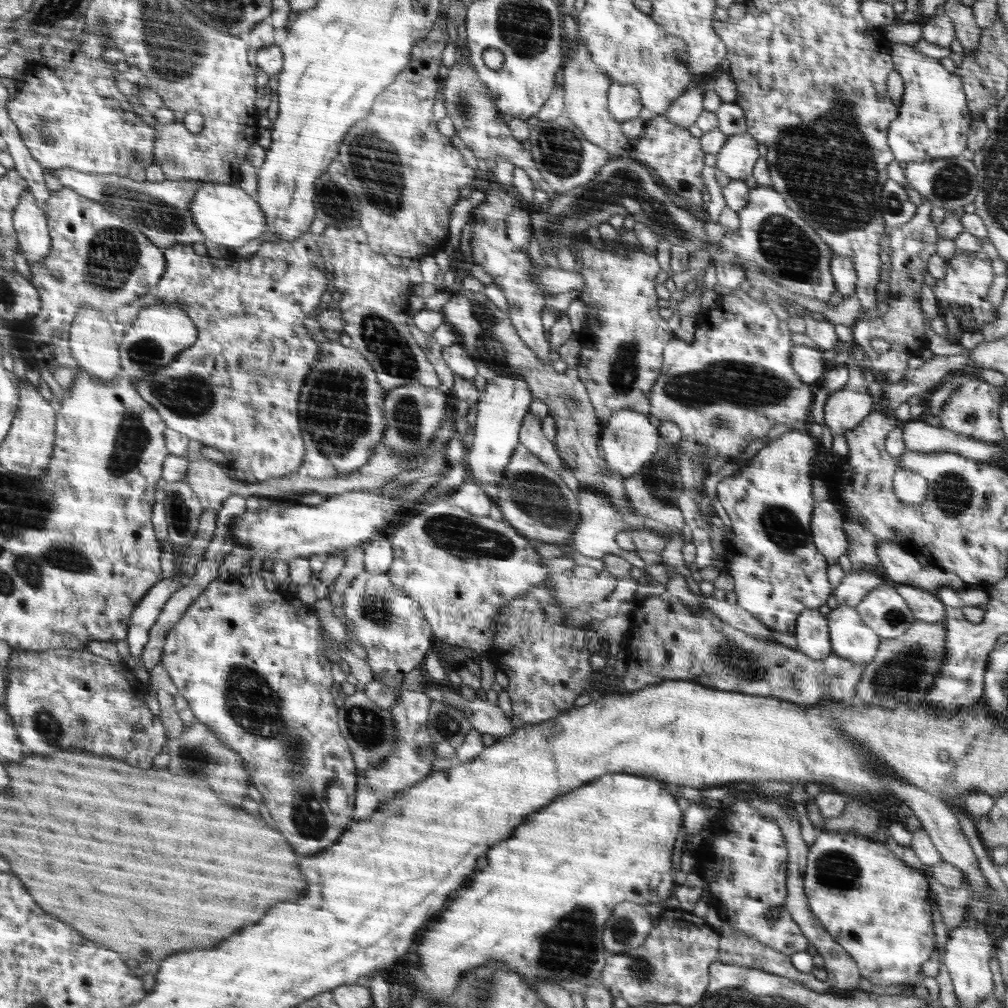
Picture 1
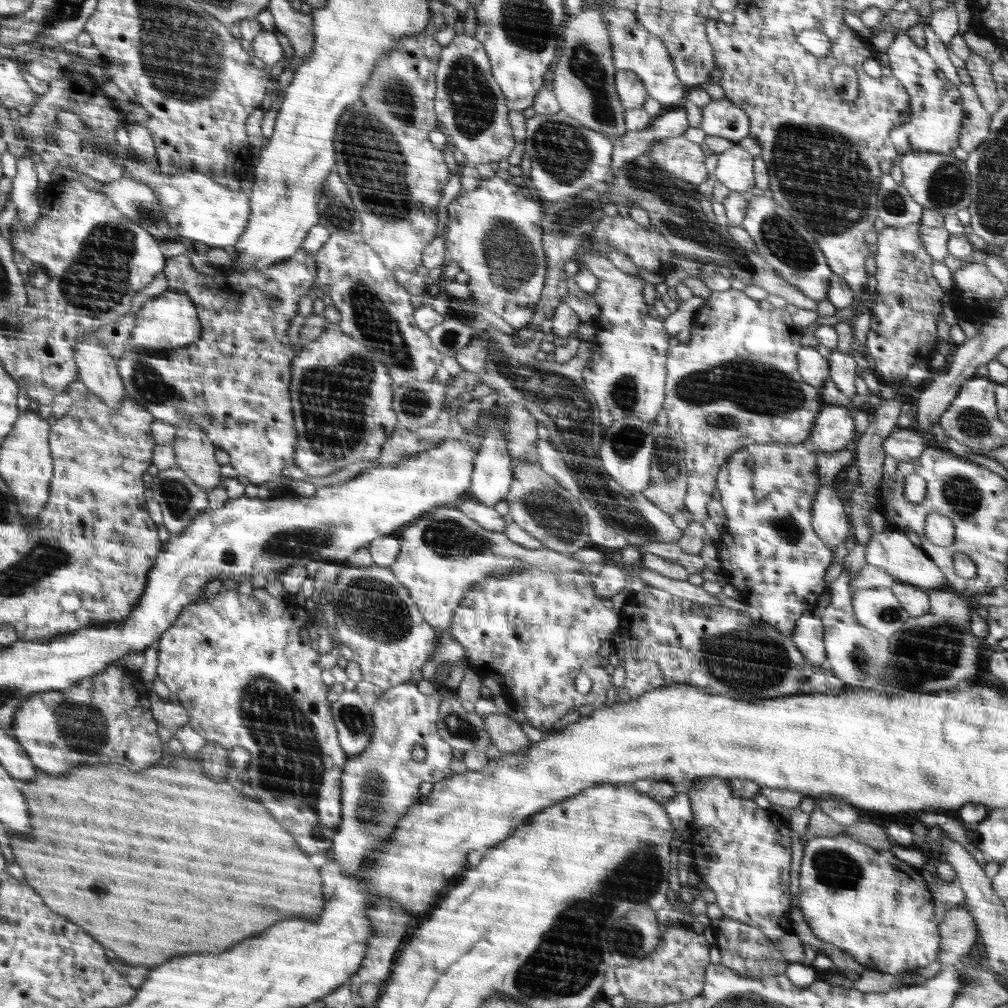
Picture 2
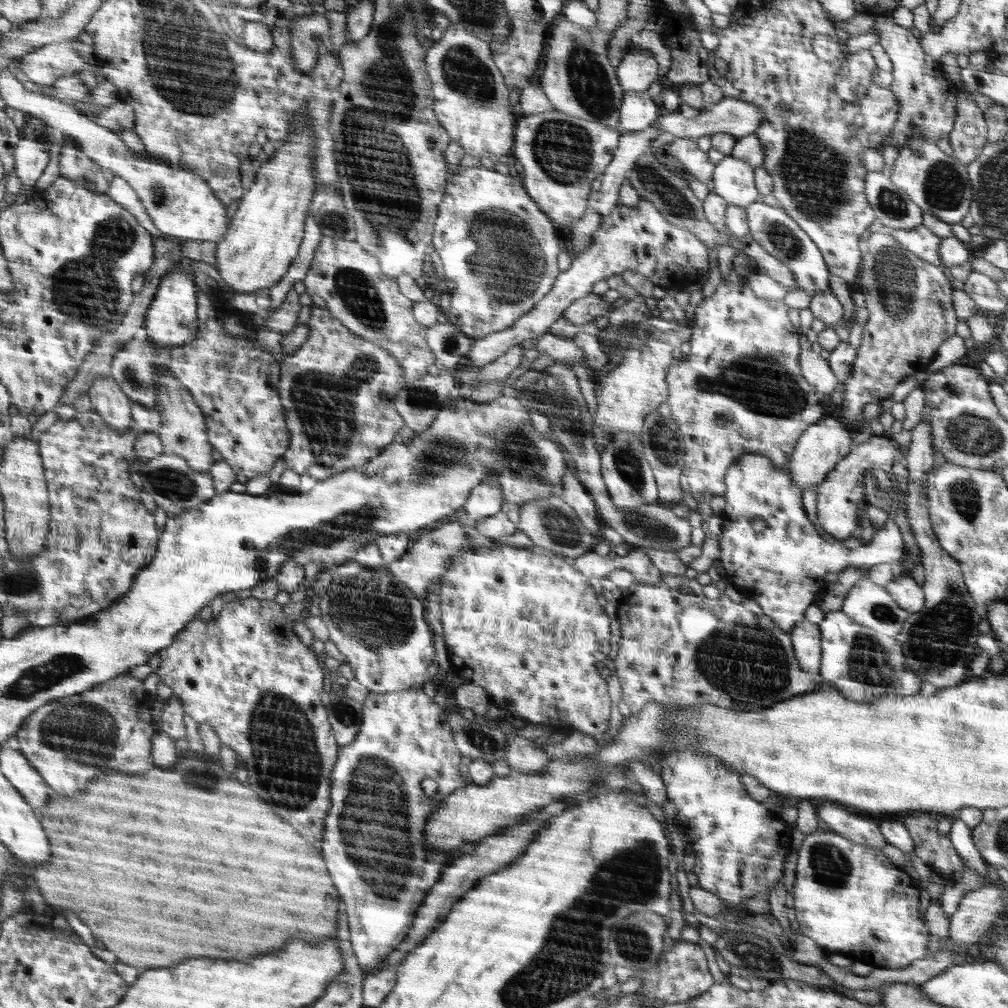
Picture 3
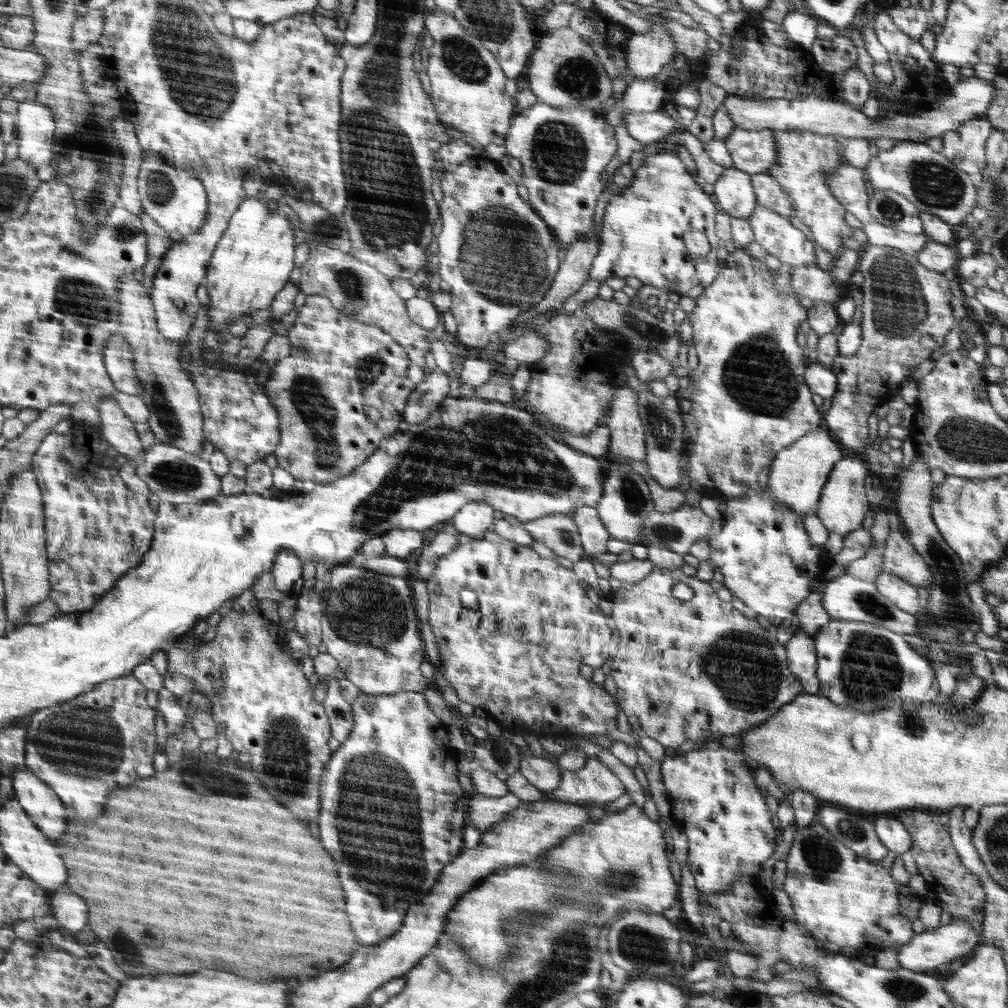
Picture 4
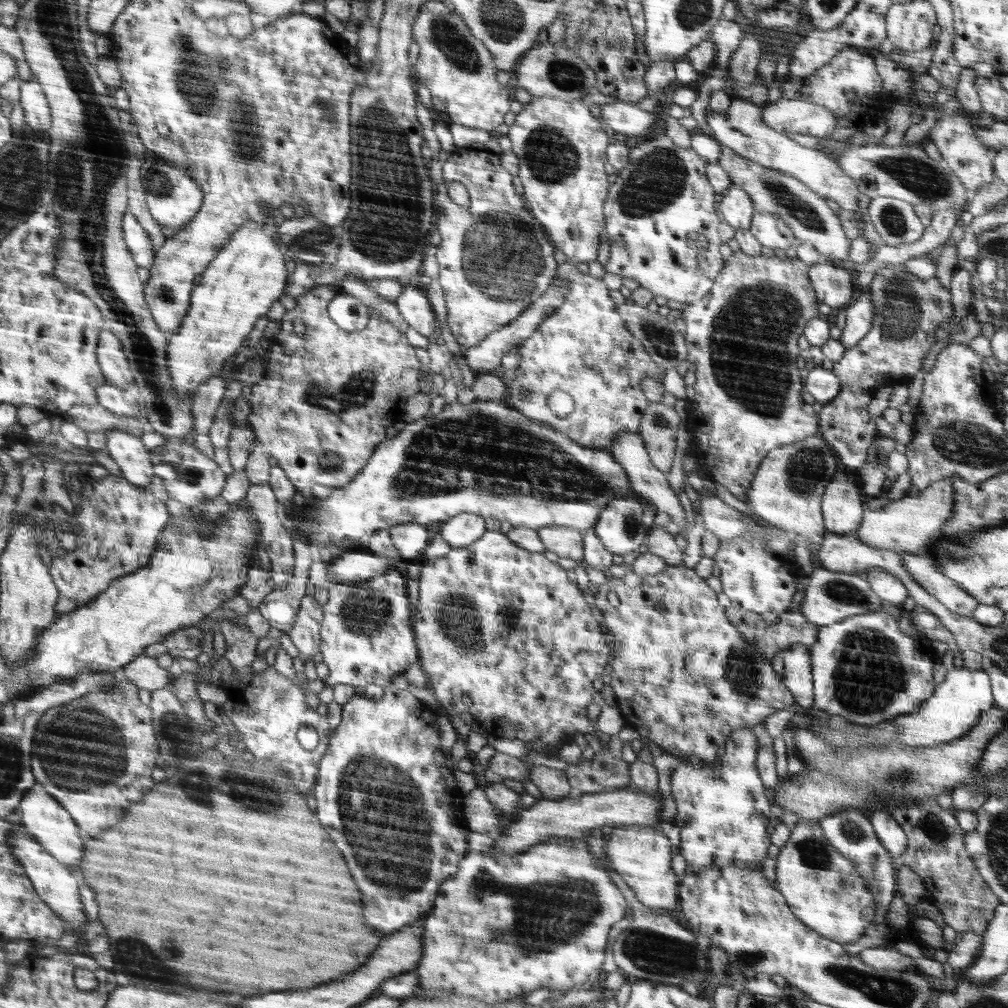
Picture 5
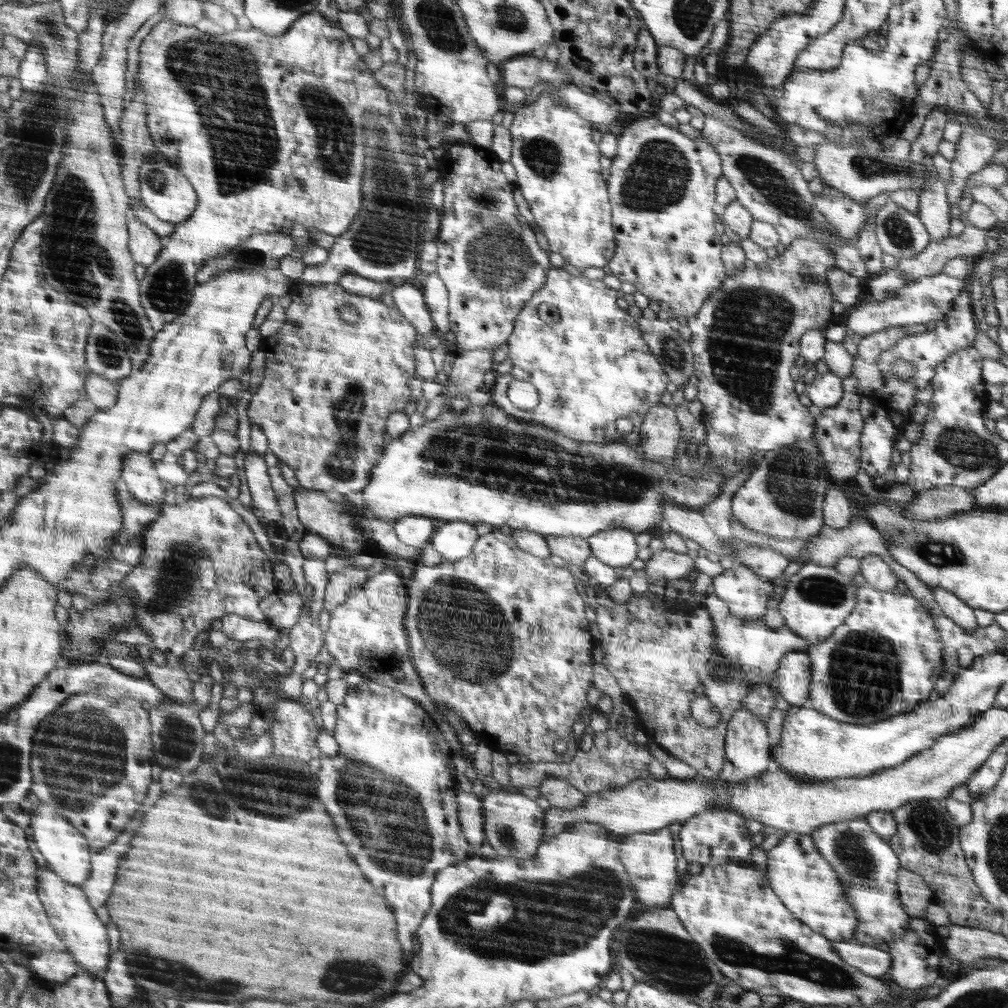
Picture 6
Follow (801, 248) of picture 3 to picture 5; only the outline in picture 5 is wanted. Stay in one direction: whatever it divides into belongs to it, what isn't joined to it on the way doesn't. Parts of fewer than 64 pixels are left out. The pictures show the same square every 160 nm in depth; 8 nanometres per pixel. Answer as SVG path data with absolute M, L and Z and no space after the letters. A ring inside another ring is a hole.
M754 214L749 231L760 242L761 246L772 248L779 254L798 244L793 229L774 214Z

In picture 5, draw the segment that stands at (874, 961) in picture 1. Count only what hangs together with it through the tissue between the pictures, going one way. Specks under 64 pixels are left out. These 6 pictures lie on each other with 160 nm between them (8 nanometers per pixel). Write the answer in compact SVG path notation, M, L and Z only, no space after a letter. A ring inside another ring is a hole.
M799 822L794 826L790 838L779 850L775 860L775 887L781 891L786 902L802 923L813 927L818 934L833 939L834 942L850 944L864 933L864 928L872 923L876 909L876 899L869 893L869 883L861 877L853 862L830 846L819 822Z

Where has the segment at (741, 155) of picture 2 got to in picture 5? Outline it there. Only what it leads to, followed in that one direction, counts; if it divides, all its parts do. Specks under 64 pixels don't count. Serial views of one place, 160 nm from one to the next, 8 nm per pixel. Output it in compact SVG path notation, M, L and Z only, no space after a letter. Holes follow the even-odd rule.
M733 183L720 196L719 210L722 212L723 221L735 230L749 230L754 214L756 214L748 193Z

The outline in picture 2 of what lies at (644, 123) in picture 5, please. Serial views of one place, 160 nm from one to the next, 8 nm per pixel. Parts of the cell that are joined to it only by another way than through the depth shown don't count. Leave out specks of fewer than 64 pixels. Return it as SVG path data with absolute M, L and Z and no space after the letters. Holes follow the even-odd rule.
M727 99L714 100L703 107L700 130L706 135L720 136L737 143L749 137L749 119L744 110Z

